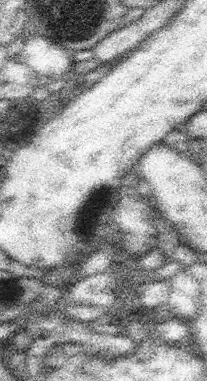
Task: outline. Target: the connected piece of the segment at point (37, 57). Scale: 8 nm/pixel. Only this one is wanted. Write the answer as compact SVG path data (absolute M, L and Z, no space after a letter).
M35 31L24 41L18 60L34 69L44 83L49 83L71 71L74 55L51 38Z

